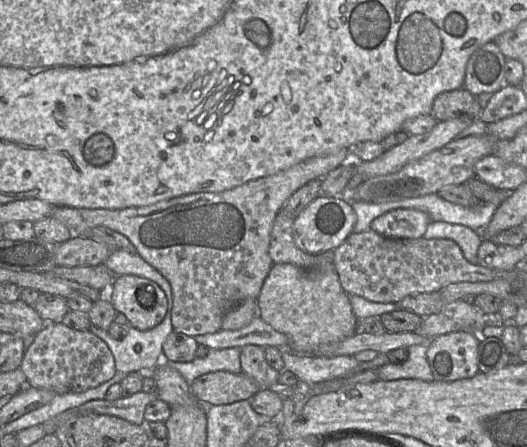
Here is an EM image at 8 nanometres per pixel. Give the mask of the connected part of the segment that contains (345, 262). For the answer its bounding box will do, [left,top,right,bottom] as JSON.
[334,230,509,303]

